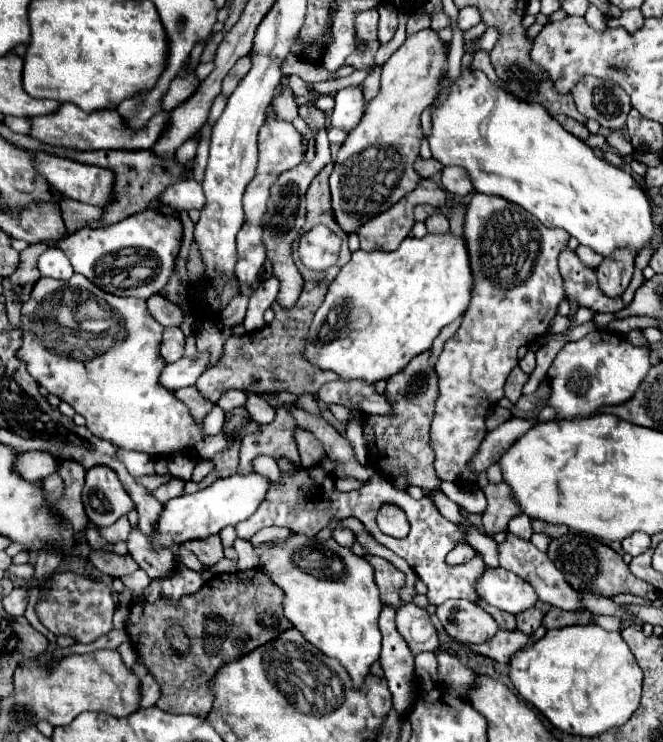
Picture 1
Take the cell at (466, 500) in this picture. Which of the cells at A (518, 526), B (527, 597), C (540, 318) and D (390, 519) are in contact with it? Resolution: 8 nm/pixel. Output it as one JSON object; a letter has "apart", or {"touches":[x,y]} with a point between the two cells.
{"A":"apart","B":"apart","C":{"touches":[457,482]},"D":"apart"}

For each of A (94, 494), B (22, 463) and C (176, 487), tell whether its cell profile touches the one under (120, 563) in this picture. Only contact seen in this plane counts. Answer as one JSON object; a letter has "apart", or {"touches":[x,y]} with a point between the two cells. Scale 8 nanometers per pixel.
{"A":"apart","B":"apart","C":"apart"}

